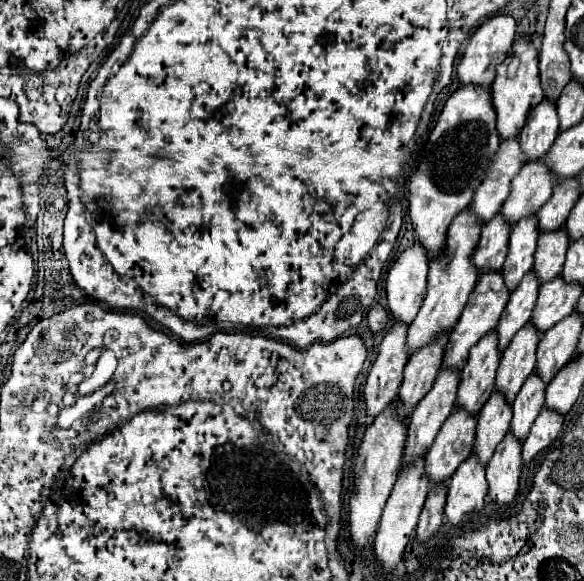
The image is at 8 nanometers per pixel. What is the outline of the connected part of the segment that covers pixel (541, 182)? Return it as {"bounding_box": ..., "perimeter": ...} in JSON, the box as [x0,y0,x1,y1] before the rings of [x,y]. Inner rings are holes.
{"bounding_box":[500,162,554,226],"perimeter":[[[544,162],[540,164],[524,164],[520,174],[512,180],[512,192],[504,202],[500,214],[502,218],[514,226],[520,218],[534,216],[540,206],[552,196],[554,188],[552,176],[544,172]]]}

